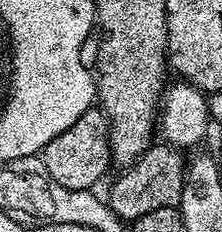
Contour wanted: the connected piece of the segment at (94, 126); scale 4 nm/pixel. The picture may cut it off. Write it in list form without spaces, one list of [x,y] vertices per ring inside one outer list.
[[[95,105],[80,113],[80,117],[76,117],[76,121],[64,129],[64,133],[52,137],[52,141],[48,141],[40,153],[40,167],[51,183],[64,185],[64,189],[89,191],[97,188],[96,185],[105,177],[106,170],[112,167],[110,123],[101,106]]]

